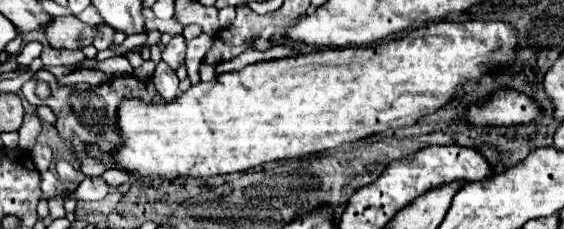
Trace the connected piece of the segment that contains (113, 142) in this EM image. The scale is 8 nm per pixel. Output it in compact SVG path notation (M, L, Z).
M40 69L36 73L36 77L50 85L52 95L48 99L40 99L34 93L36 83L24 83L22 85L24 99L32 107L48 105L56 113L56 117L58 117L58 123L56 123L58 135L66 143L66 147L70 149L74 159L80 163L80 171L84 175L88 175L88 177L100 177L104 171L116 167L114 161L104 161L104 159L98 159L98 157L90 155L86 151L86 147L96 145L100 149L100 153L104 153L104 155L114 155L122 147L122 137L120 137L120 131L118 131L118 107L120 107L120 101L124 97L134 97L134 99L140 99L144 103L152 103L154 95L156 95L156 89L154 89L152 81L142 81L142 79L136 79L136 77L118 77L118 79L114 79L114 83L102 83L98 87L80 85L80 89L78 87L60 87L56 83L56 77L46 69Z

